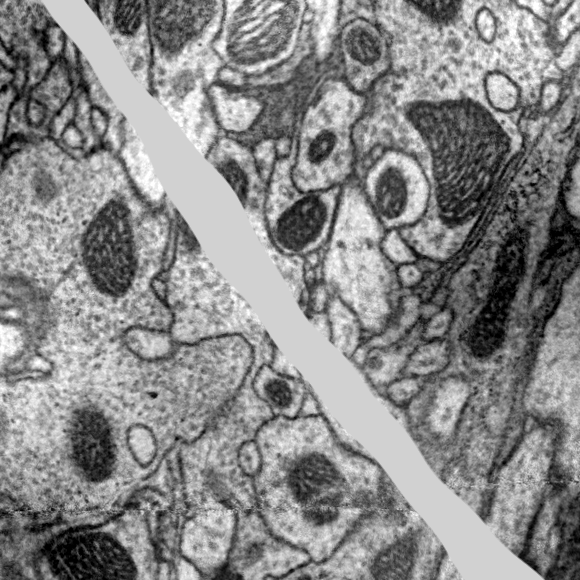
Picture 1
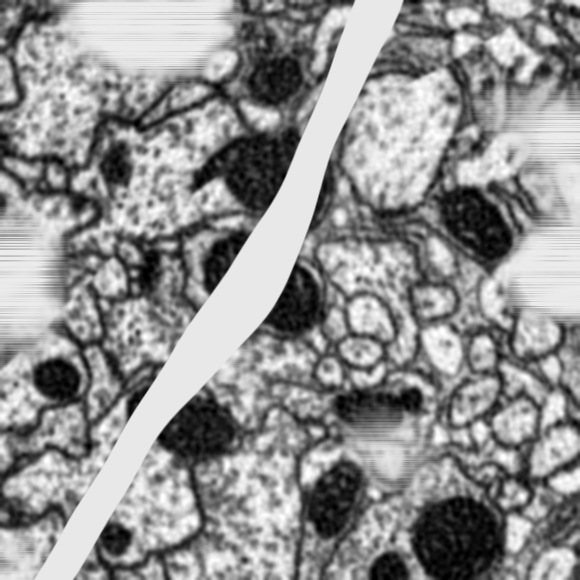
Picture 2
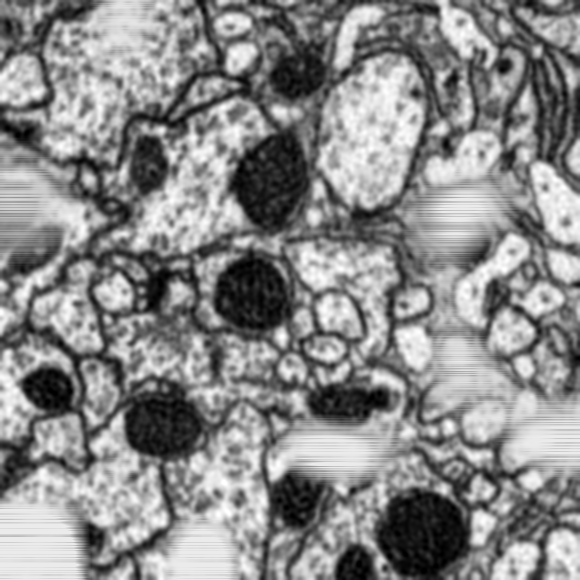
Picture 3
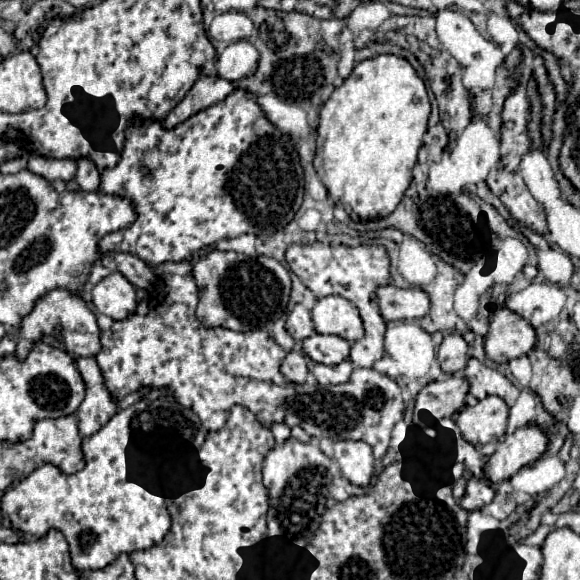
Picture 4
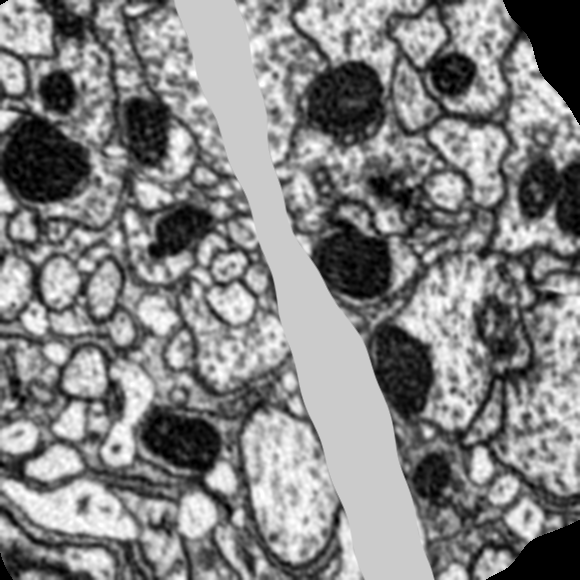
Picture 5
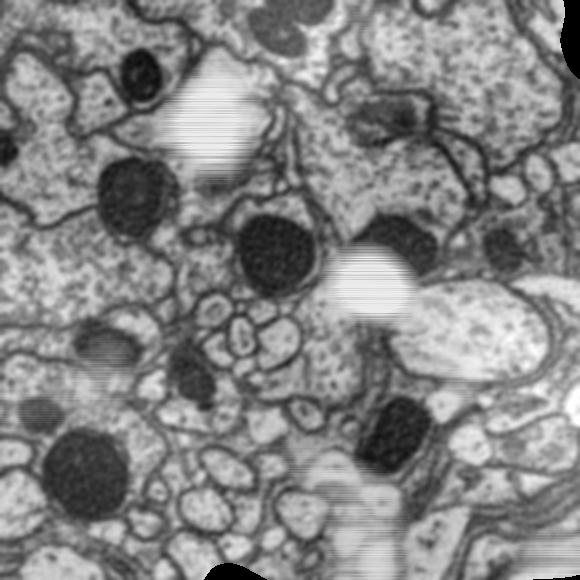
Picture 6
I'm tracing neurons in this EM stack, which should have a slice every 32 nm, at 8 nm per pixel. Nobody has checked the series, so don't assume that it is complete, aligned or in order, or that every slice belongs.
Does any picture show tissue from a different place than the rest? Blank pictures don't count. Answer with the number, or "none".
1

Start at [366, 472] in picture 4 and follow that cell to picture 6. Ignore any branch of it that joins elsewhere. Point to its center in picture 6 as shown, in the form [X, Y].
[152, 386]

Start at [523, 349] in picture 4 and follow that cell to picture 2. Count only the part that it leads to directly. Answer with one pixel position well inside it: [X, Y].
[537, 333]

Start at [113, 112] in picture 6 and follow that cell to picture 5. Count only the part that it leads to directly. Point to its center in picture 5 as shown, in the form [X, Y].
[418, 39]

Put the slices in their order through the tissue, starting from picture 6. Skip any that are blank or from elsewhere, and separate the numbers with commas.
6, 5, 3, 2, 4

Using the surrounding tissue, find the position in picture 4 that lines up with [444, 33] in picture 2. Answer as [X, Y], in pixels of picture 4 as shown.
[431, 11]

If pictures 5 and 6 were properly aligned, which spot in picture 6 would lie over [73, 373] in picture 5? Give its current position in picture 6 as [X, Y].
[296, 526]

